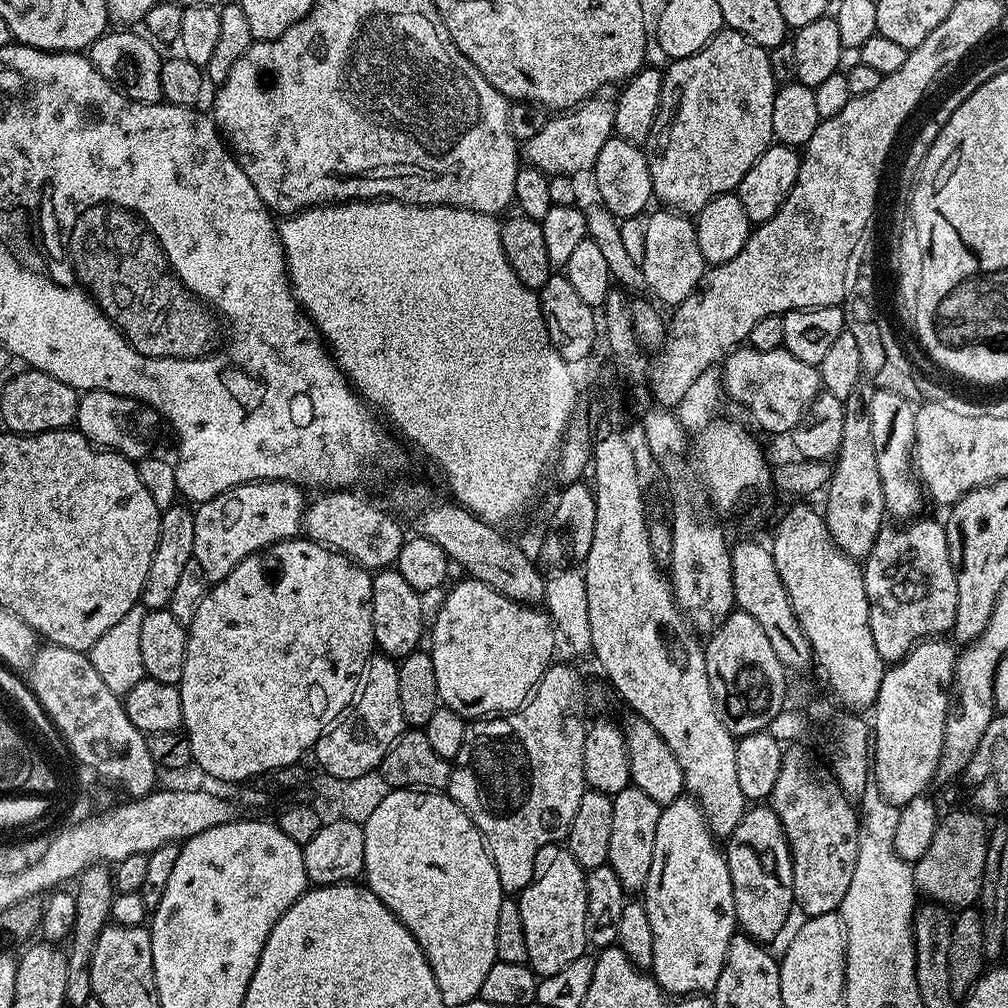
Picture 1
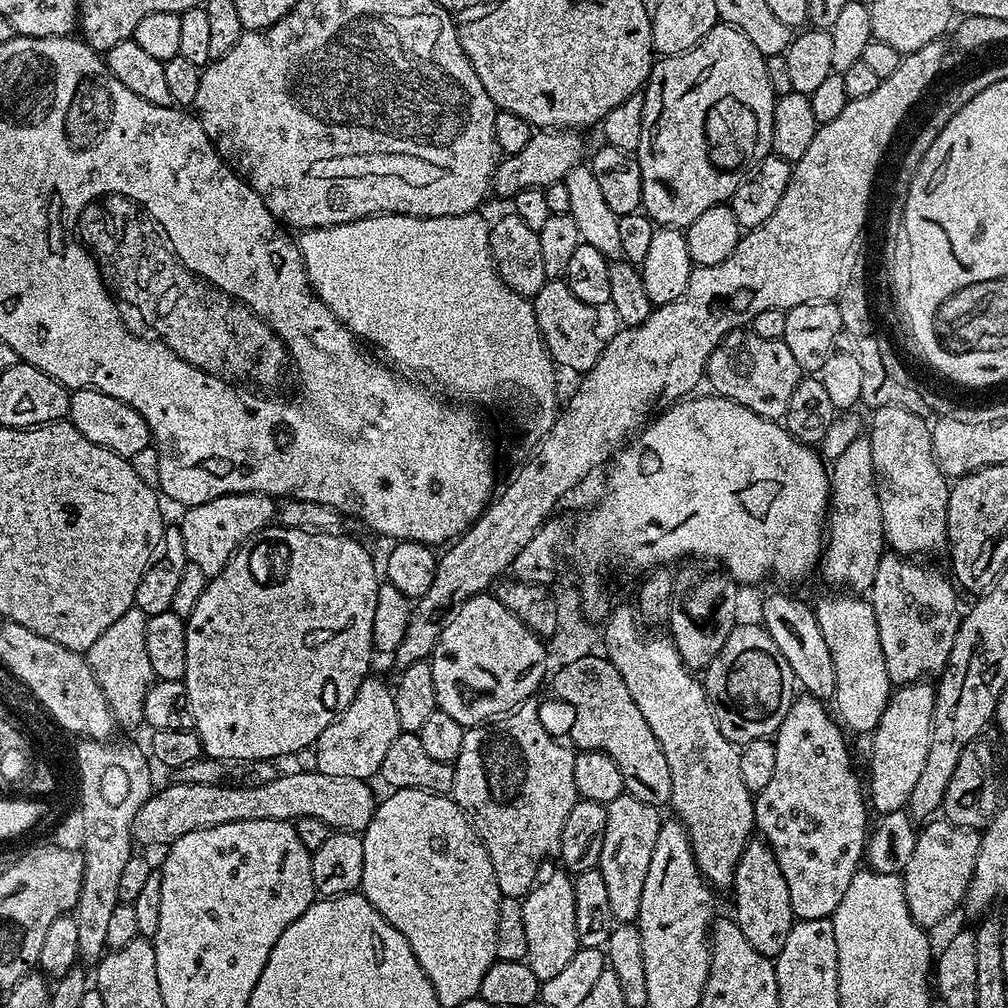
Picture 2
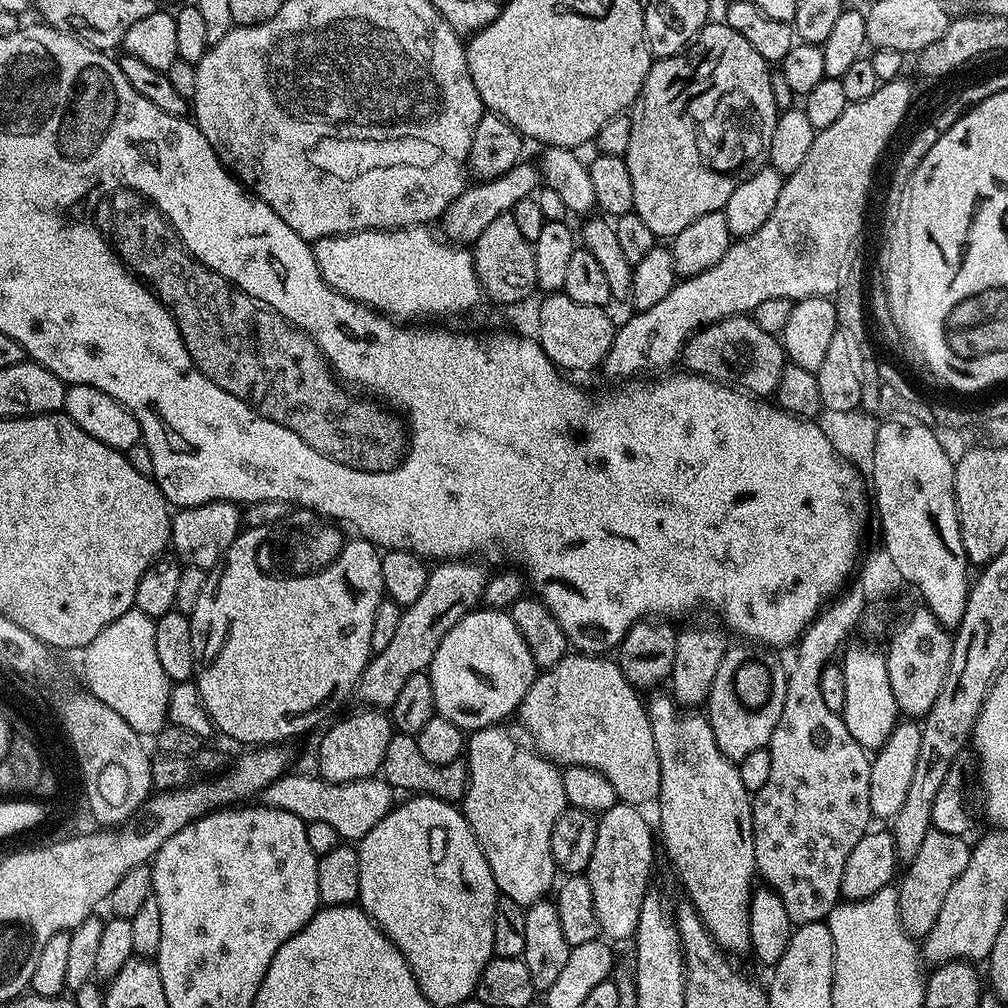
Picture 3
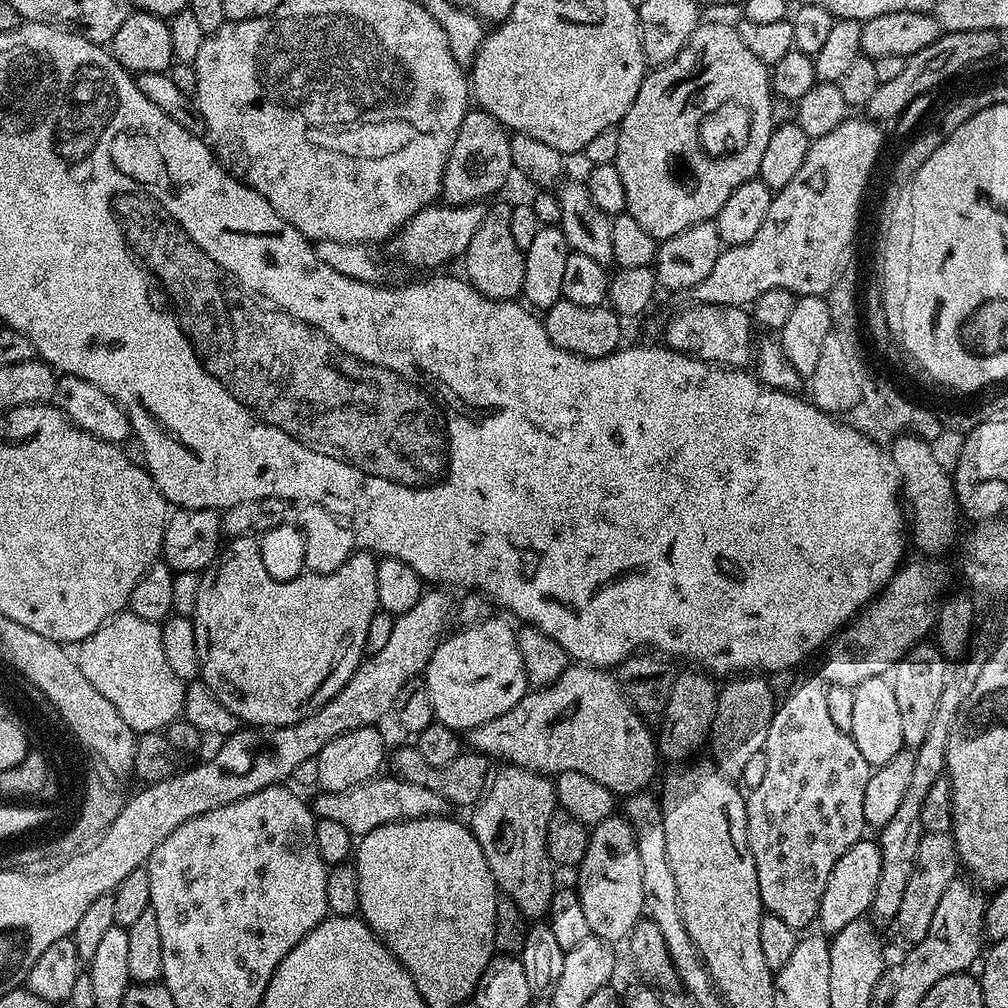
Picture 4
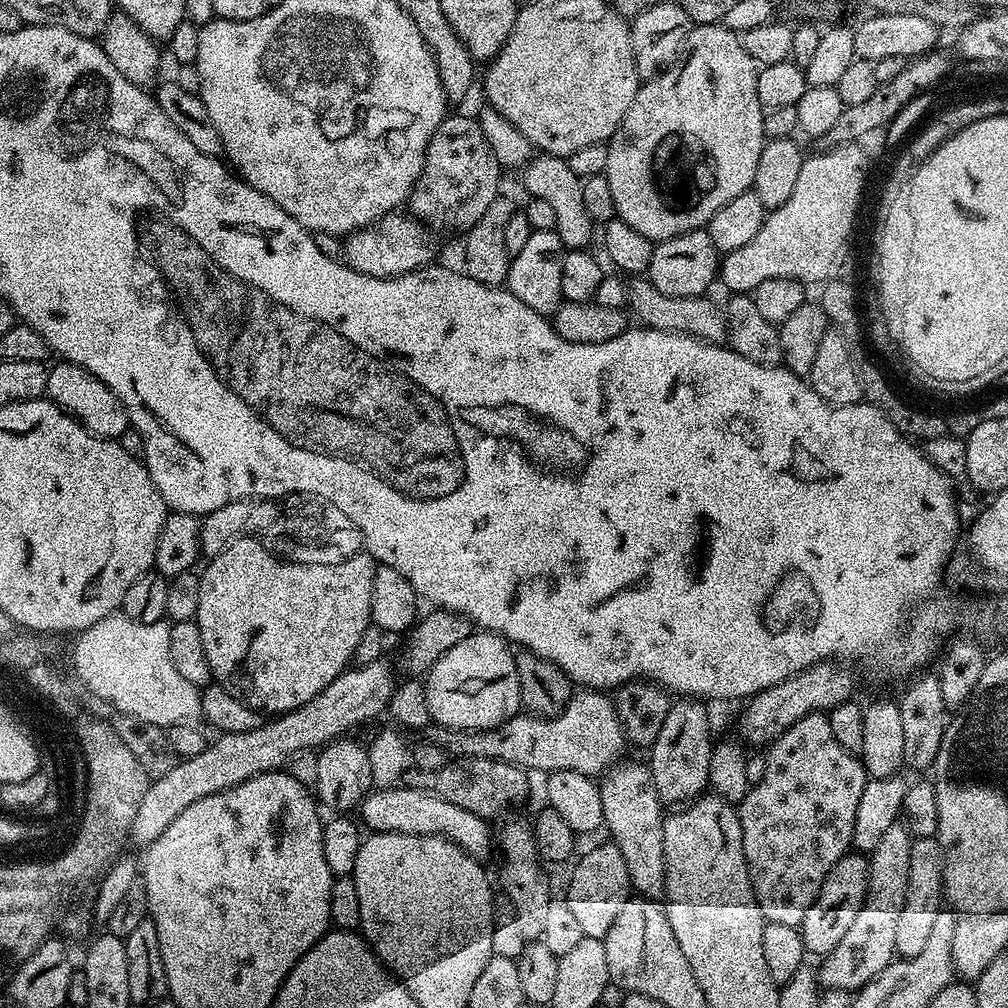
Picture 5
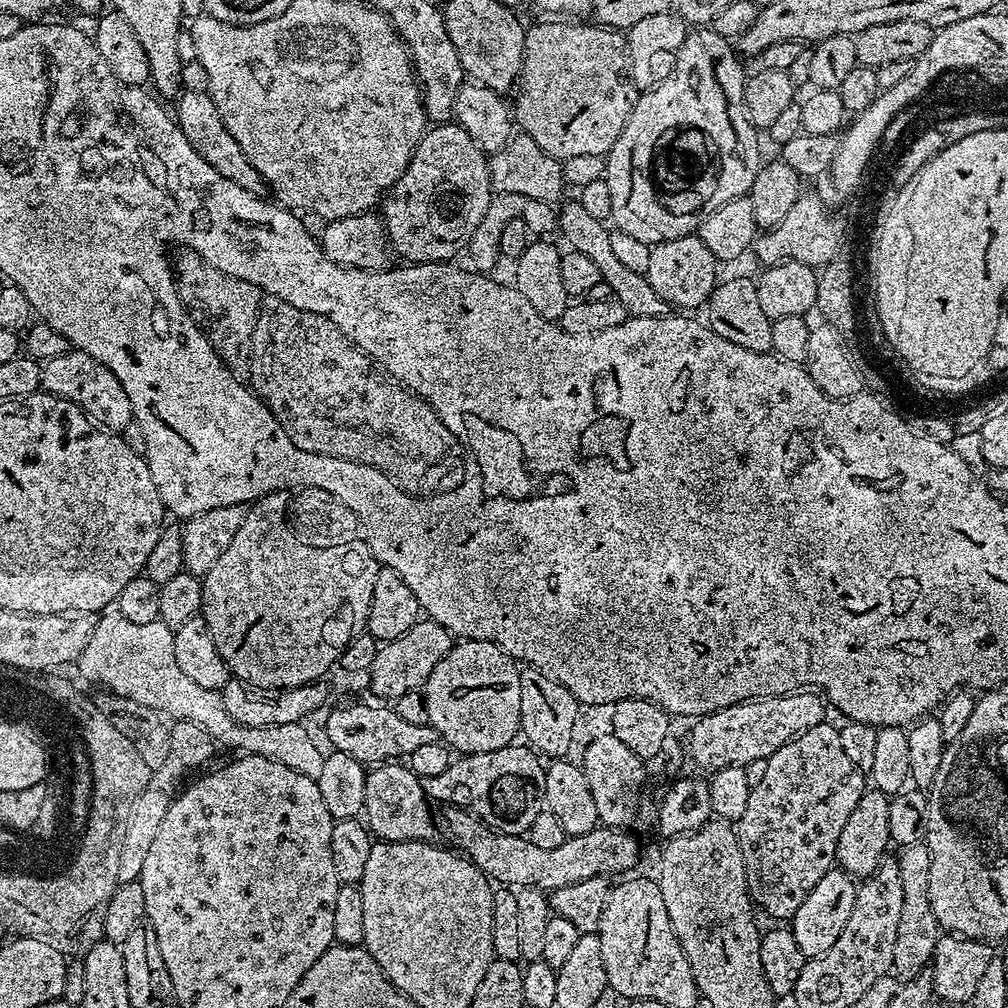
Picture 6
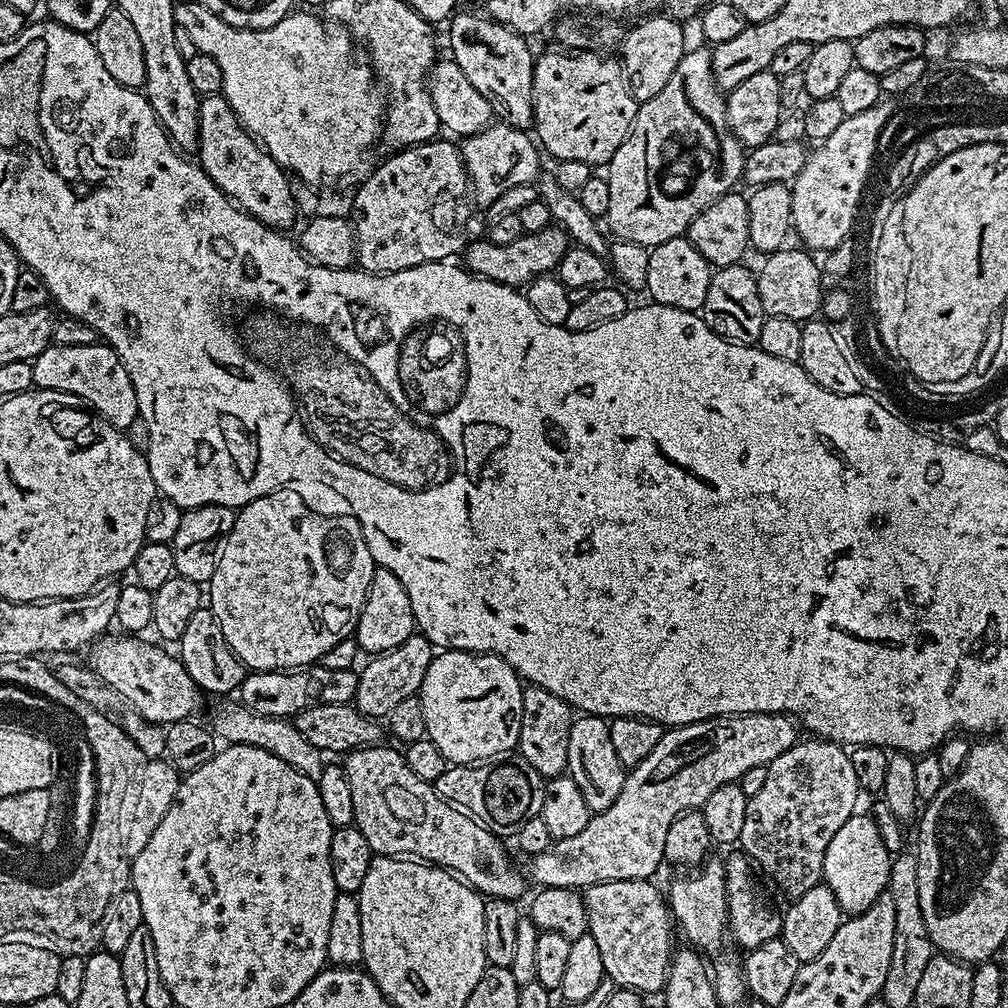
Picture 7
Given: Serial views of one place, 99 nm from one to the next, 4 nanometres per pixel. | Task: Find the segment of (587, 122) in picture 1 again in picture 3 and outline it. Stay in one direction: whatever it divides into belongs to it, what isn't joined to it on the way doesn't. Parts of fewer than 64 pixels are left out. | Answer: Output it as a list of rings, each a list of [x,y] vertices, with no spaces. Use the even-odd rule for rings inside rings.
[[[521,162],[506,170],[506,174],[498,178],[473,183],[473,188],[472,185],[465,187],[464,193],[443,214],[442,225],[444,224],[445,232],[443,235],[451,243],[472,246],[494,218],[511,212],[515,204],[522,202],[522,198],[533,195],[541,180],[541,173],[535,163],[532,165]]]

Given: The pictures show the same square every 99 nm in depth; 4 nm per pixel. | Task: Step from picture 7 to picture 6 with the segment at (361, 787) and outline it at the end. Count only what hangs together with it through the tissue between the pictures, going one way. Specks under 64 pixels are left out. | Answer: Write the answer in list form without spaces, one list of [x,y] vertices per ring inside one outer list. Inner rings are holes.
[[[400,762],[377,764],[368,772],[364,791],[363,823],[369,833],[380,842],[406,842],[407,840],[431,841],[438,824],[432,821],[432,808],[424,794],[419,776]]]

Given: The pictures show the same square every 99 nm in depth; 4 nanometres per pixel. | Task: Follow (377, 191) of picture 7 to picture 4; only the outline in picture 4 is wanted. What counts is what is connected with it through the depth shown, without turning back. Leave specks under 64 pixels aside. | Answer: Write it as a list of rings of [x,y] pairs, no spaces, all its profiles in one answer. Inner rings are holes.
[[[469,110],[464,115],[462,126],[454,138],[454,146],[448,155],[448,161],[444,167],[444,177],[440,187],[440,196],[445,204],[479,204],[495,197],[495,192],[508,180],[508,175],[513,175],[514,169],[511,162],[511,140],[509,129],[499,124],[496,119],[483,110]]]

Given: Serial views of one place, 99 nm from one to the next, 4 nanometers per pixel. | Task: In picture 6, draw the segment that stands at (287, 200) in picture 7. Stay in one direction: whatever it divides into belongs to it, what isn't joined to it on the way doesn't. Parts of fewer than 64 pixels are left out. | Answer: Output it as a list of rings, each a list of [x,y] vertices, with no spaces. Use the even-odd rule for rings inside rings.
[[[183,90],[175,97],[174,104],[174,119],[186,142],[190,142],[190,146],[194,146],[194,150],[198,150],[198,154],[202,154],[202,158],[206,158],[206,162],[210,162],[210,166],[214,166],[214,170],[222,174],[222,178],[230,178],[234,186],[242,186],[242,190],[264,196],[266,185],[263,178],[258,174],[258,170],[254,170],[254,166],[250,166],[250,162],[246,162],[246,154],[242,154],[238,142],[234,142],[230,130],[226,130],[211,95],[198,90]]]

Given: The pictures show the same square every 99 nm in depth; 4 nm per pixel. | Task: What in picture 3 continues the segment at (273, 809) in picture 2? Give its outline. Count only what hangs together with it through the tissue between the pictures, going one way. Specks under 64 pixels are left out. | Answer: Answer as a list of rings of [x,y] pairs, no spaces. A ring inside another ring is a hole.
[[[285,774],[266,786],[258,800],[263,807],[286,810],[306,822],[326,822],[334,826],[334,830],[338,830],[345,841],[358,842],[367,832],[374,830],[382,818],[386,818],[386,814],[397,803],[396,796],[397,793],[382,778],[335,784],[320,776]]]

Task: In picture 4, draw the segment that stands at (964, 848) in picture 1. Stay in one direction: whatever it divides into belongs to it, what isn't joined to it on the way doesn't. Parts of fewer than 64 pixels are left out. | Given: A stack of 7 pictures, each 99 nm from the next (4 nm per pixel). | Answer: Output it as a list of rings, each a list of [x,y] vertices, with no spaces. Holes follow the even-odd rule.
[[[924,833],[922,842],[918,842],[918,862],[914,862],[914,874],[910,874],[910,883],[906,885],[894,921],[894,927],[900,931],[902,939],[908,940],[909,945],[922,942],[922,938],[926,938],[926,933],[930,930],[930,921],[934,918],[934,909],[938,907],[942,894],[946,894],[950,882],[957,879],[960,867],[960,856],[956,853],[956,843],[951,834]]]

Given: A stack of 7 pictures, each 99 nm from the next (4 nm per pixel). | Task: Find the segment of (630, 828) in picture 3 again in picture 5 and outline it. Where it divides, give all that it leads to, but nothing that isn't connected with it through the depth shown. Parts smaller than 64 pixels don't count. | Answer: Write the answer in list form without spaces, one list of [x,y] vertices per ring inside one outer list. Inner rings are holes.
[[[614,843],[600,844],[582,856],[575,861],[576,869],[568,880],[566,899],[574,918],[582,925],[582,934],[603,940],[610,926],[614,926],[614,920],[621,913],[622,906],[626,906],[626,902],[630,899],[632,892],[630,874],[626,874],[626,862],[622,859],[622,850],[618,850],[618,846]]]

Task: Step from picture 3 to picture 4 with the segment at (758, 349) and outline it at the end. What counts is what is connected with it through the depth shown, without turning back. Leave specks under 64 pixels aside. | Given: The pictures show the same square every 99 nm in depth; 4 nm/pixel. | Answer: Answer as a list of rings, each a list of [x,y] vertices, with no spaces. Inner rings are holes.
[[[692,302],[689,308],[684,308],[681,312],[676,312],[672,316],[672,321],[668,324],[668,329],[662,337],[663,343],[676,352],[686,352],[689,356],[697,356],[700,360],[705,360],[711,364],[723,364],[726,368],[747,369],[754,360],[754,321],[747,307],[739,304],[701,304]]]

